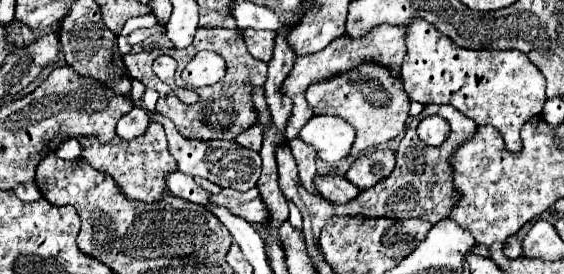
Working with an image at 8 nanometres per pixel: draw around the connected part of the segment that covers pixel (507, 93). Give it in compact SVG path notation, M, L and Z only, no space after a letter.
M430 22L408 24L408 54L402 64L402 80L408 96L424 106L450 104L478 126L494 126L502 132L510 152L522 150L520 128L544 108L544 76L518 50L466 50L438 32Z

